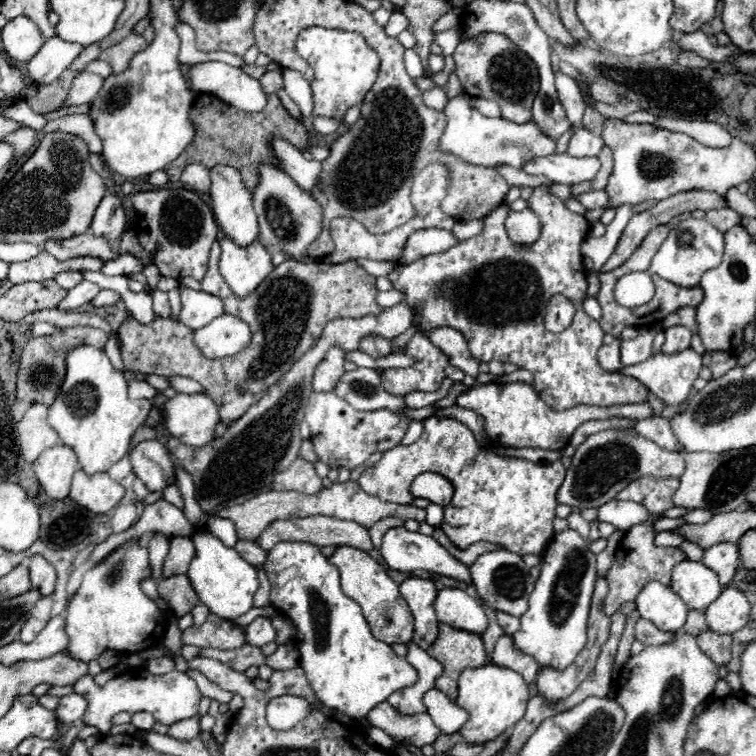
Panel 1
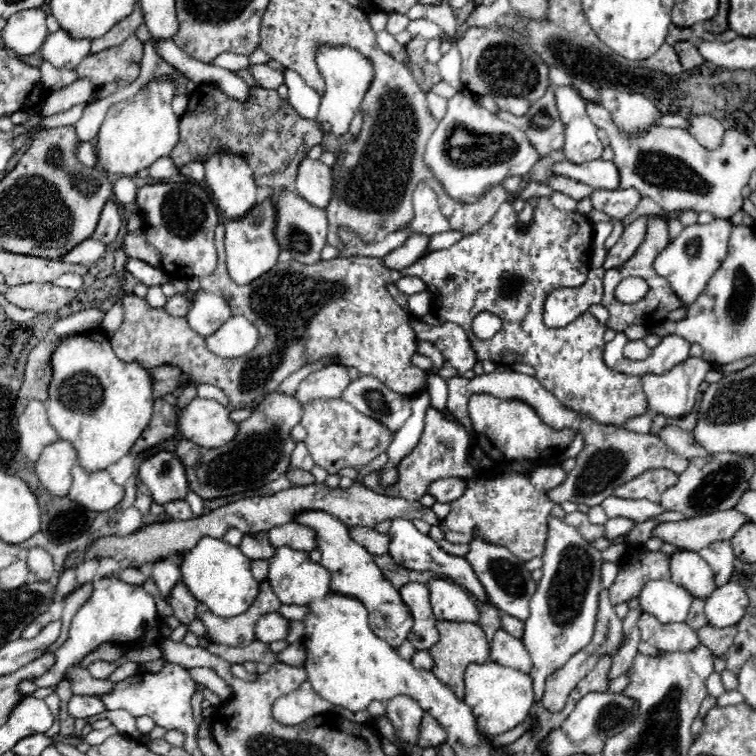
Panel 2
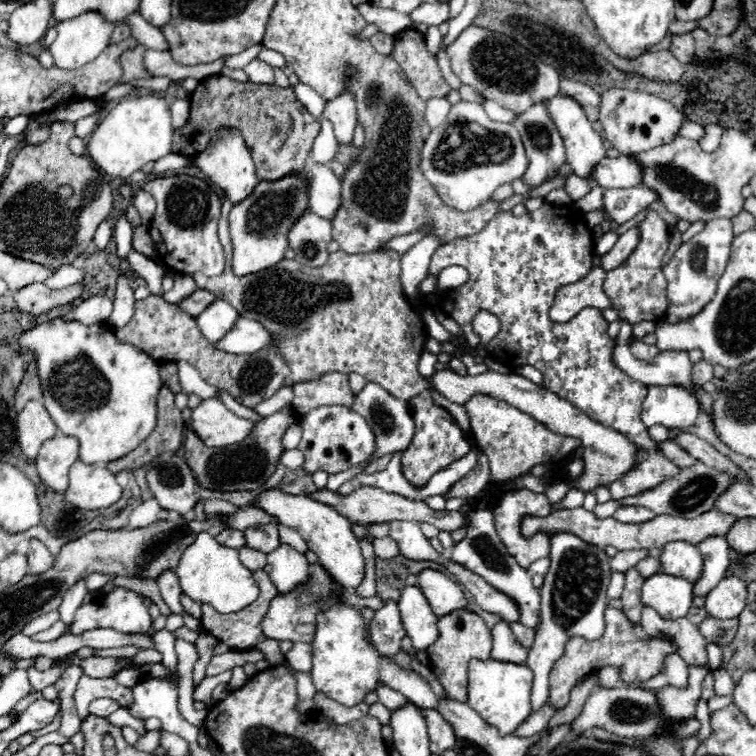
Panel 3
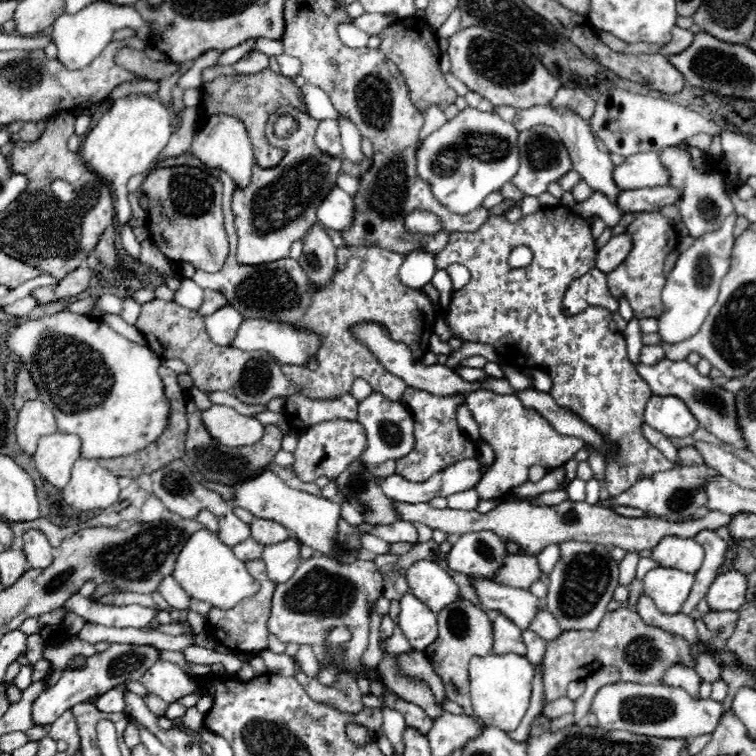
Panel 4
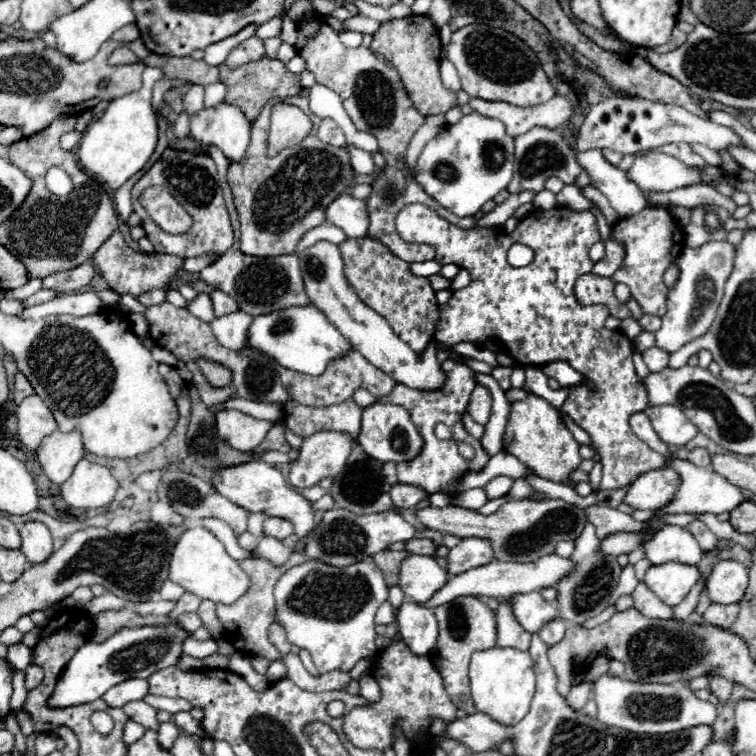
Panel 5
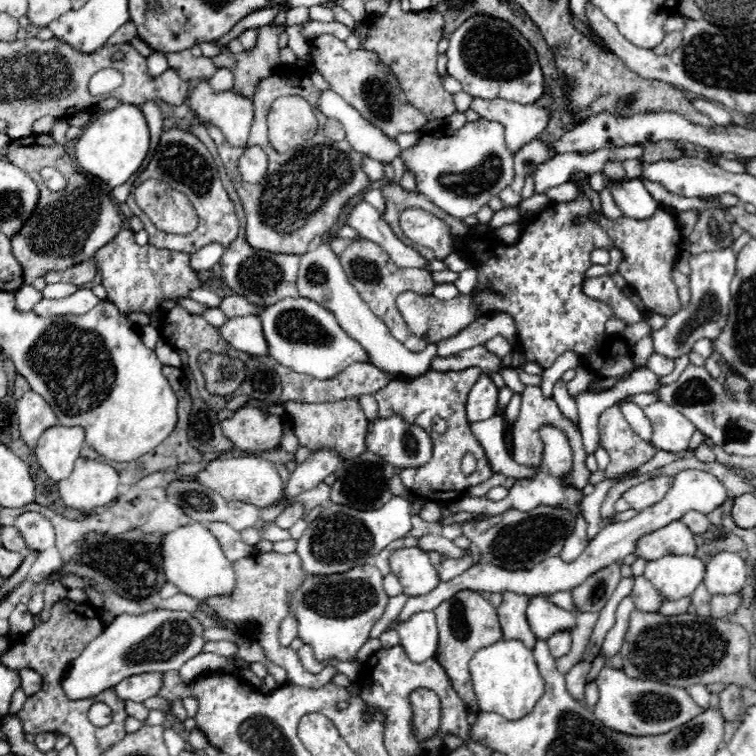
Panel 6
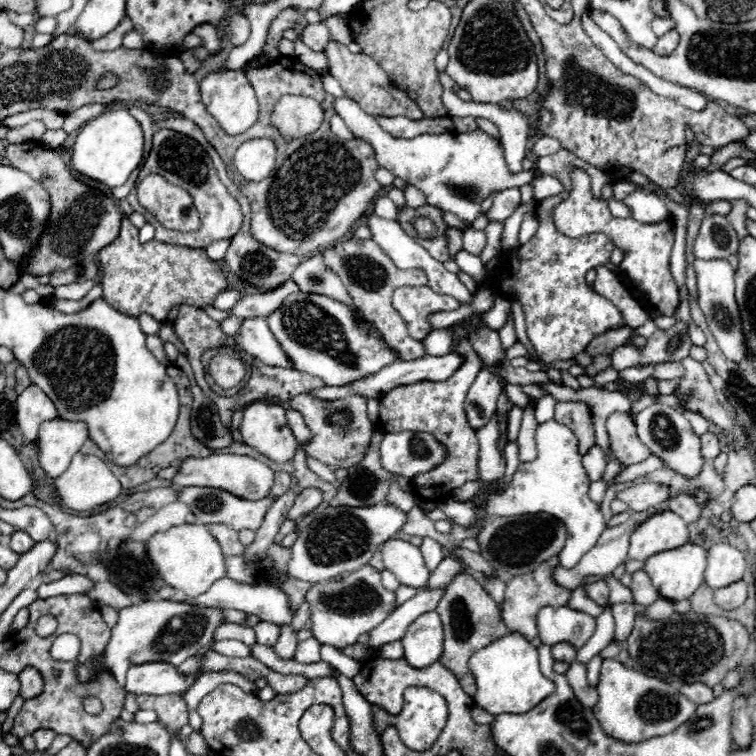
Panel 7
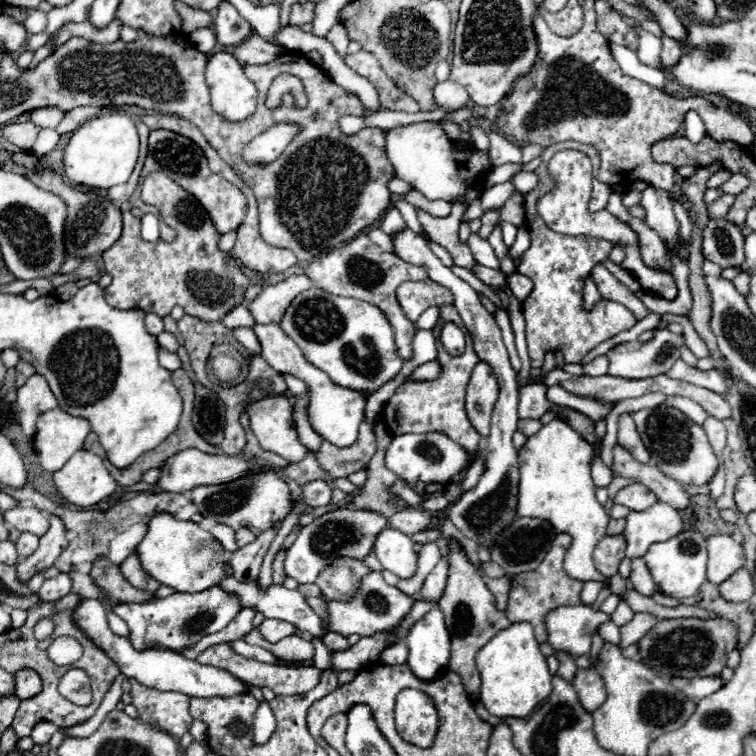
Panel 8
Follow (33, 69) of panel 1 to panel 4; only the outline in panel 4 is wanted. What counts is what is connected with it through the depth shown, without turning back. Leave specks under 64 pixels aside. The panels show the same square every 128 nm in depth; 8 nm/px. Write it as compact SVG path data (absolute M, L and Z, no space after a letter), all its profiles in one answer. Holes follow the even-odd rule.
M90 4L90 8L82 8L82 12L76 14L62 14L58 20L52 24L52 38L58 48L58 60L68 68L68 70L80 70L88 66L108 42L112 42L112 34L122 28L132 28L136 36L148 44L150 40L150 26L144 22L144 18L130 6L118 8L116 4Z

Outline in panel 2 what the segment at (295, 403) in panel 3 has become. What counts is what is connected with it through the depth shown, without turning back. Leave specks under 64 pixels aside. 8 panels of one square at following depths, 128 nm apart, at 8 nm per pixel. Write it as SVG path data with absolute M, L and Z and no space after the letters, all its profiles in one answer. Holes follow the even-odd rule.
M332 364L322 370L316 370L308 378L304 378L296 390L296 396L302 406L310 400L316 400L316 398L326 398L326 396L340 398L346 384L350 384L348 370L340 364Z

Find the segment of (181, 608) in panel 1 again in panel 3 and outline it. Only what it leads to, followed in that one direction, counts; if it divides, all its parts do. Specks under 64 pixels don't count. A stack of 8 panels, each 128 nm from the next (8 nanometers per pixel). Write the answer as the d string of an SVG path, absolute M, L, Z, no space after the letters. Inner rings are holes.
M182 594L182 596L180 596L180 602L182 602L182 606L184 606L186 614L190 614L192 618L200 618L200 616L202 616L202 604L198 604L198 602L190 600L186 594Z

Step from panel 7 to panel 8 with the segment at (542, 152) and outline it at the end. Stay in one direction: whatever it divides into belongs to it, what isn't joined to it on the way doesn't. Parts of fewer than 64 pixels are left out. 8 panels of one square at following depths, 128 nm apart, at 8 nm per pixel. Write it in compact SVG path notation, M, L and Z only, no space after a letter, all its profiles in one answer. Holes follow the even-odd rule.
M528 144L528 146L524 146L522 148L524 164L530 162L530 160L534 160L534 158L538 158L538 156L542 156L542 152L544 152L544 146L540 146L540 144Z

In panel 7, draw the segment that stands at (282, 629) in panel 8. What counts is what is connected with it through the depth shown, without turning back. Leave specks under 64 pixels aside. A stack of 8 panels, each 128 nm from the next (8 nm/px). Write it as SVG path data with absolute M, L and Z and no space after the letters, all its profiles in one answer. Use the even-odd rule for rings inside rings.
M258 622L254 626L254 632L256 632L256 642L266 644L266 646L272 646L276 642L276 636L278 636L278 624Z

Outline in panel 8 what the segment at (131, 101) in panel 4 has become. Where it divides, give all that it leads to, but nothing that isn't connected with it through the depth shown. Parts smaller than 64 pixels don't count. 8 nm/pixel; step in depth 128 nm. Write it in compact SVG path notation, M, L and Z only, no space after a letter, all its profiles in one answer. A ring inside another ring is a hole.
M120 112L98 116L84 122L68 140L64 150L64 172L74 184L108 190L116 184L128 182L138 160L138 148L140 140L134 118Z

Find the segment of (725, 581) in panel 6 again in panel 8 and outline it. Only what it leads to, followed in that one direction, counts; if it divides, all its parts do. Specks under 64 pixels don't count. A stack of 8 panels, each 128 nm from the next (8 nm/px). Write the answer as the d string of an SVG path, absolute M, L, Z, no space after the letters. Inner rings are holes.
M730 536L708 538L708 582L722 584L744 566L744 548Z

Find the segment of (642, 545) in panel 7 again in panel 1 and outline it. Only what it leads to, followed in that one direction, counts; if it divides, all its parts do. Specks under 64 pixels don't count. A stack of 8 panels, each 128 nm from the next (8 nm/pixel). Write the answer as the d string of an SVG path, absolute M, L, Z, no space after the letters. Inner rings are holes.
M684 560L674 566L670 586L690 610L708 608L708 604L712 604L722 592L718 574L706 568L702 562L692 560Z

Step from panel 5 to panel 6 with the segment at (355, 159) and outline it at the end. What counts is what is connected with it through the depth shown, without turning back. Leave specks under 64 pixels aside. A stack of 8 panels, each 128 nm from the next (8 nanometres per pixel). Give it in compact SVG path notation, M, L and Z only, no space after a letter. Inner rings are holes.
M366 156L362 160L362 170L370 176L370 180L380 180L384 176L384 170L382 170L382 164L378 160L372 160L370 156Z

